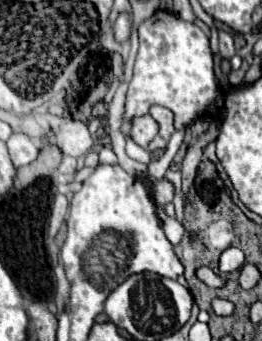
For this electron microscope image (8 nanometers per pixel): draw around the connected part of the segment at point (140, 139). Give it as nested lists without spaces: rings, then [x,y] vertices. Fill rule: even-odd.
[[[143,116],[143,118],[135,118],[135,120],[133,120],[131,138],[133,138],[139,146],[147,148],[149,142],[157,136],[157,132],[159,132],[159,124],[157,124],[151,116]]]

